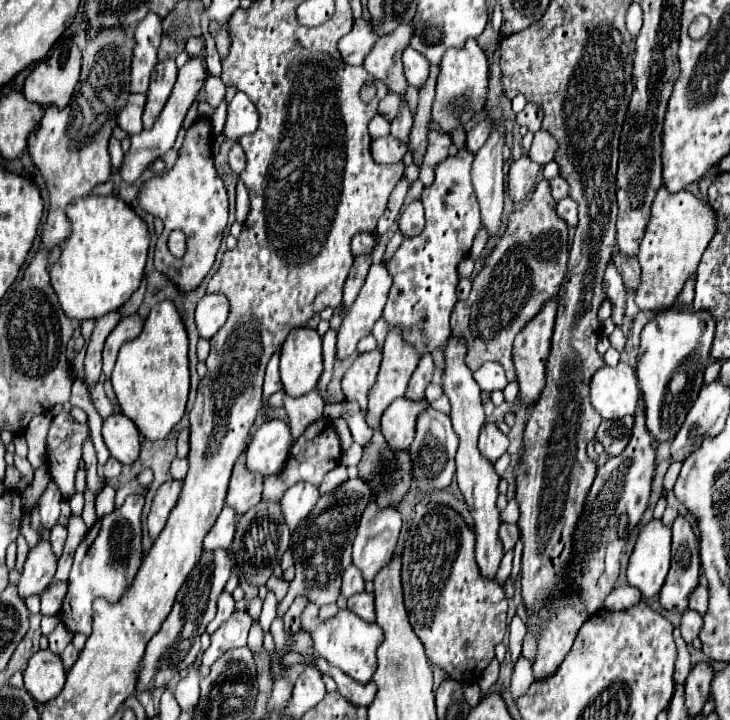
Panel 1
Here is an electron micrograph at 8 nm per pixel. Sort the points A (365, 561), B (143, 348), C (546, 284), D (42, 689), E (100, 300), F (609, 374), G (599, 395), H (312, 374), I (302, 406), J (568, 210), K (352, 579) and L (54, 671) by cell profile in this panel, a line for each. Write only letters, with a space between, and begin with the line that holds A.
A
B
C
D L
E
F G
H
I
J
K

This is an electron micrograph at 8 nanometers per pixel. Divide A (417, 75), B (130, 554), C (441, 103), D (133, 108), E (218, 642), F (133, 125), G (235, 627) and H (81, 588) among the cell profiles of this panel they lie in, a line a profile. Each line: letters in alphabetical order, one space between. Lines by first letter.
A
B H
C
D F
E G

